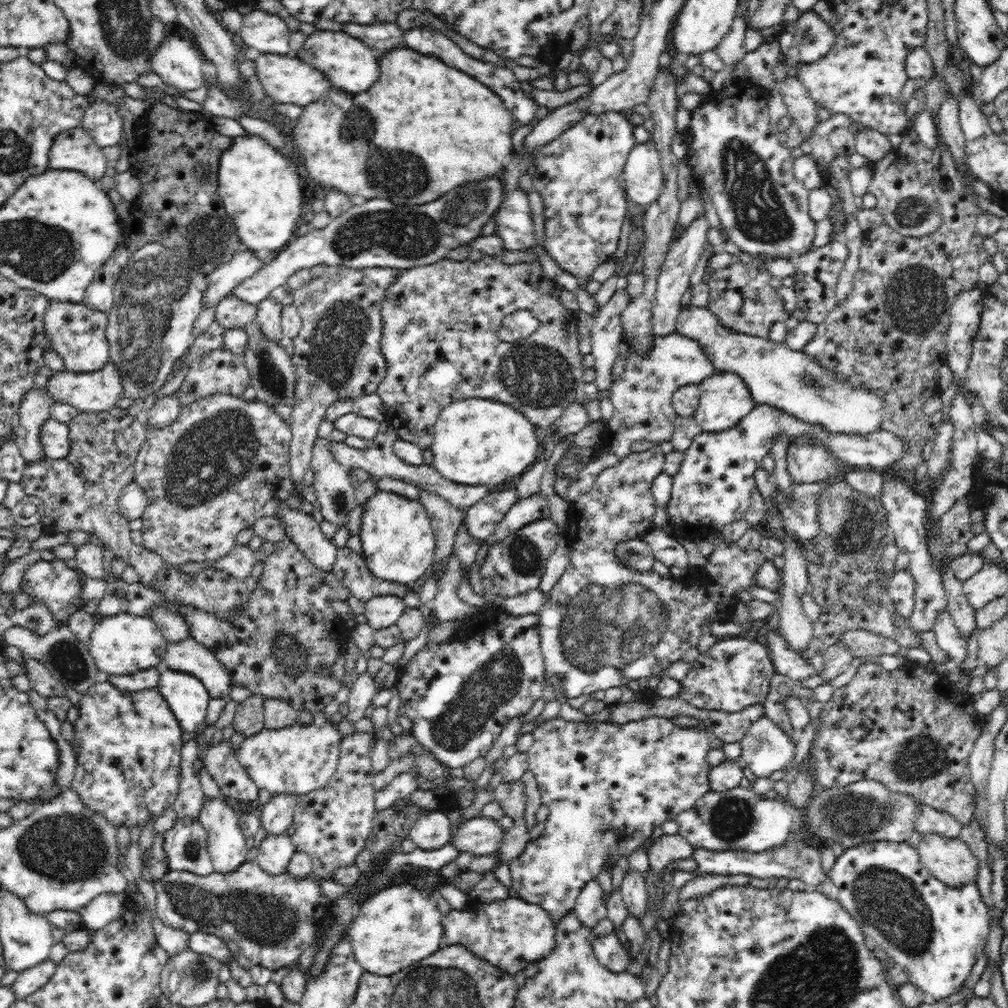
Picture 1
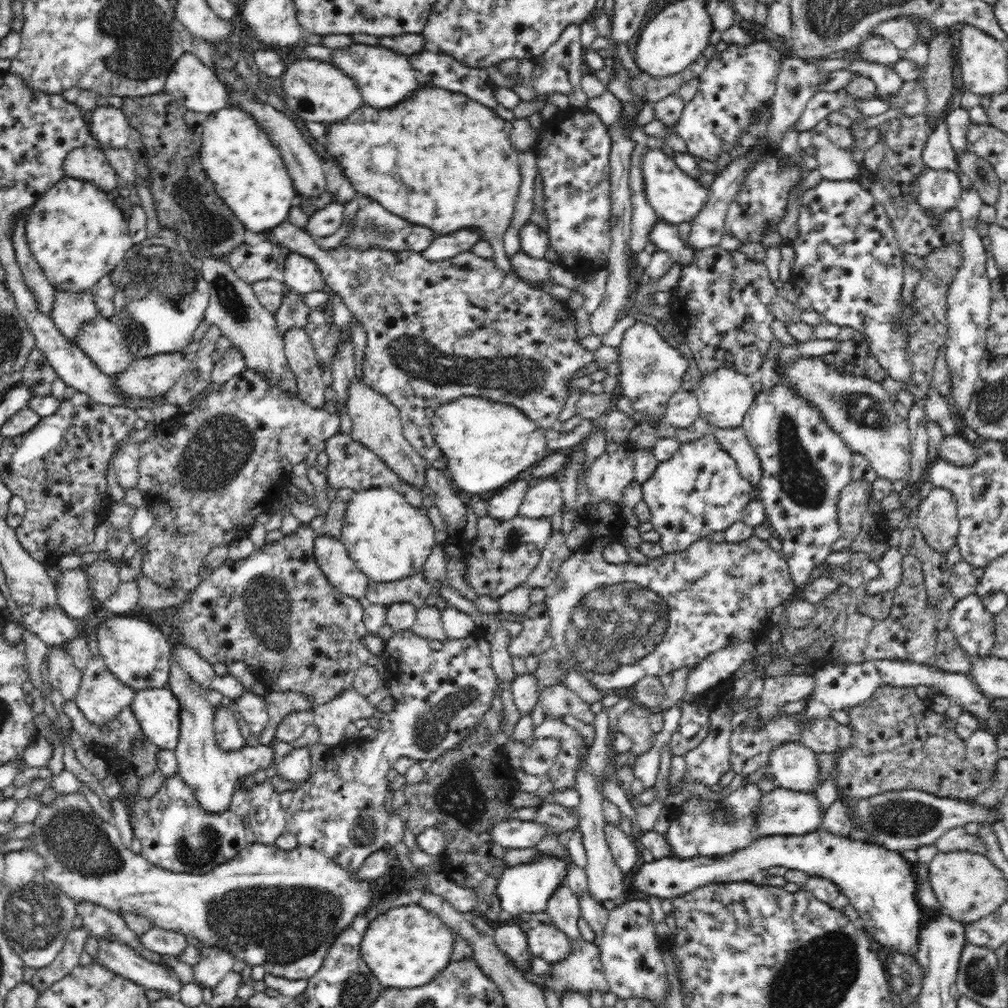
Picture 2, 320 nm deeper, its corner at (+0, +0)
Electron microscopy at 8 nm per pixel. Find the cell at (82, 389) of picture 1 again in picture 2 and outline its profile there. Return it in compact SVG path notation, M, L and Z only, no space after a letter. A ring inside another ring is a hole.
M192 341L176 352L134 358L124 372L114 376L115 383L119 386L122 396L125 396L125 398L134 398L134 396L137 396L137 398L156 398L160 394L167 393L168 389L178 382L188 365L194 360L198 346L198 342Z

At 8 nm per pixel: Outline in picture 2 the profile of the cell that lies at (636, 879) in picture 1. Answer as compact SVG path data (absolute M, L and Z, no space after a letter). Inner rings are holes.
M611 822L604 824L604 836L614 860L625 874L632 872L638 862L638 850L632 838L624 833L618 825Z

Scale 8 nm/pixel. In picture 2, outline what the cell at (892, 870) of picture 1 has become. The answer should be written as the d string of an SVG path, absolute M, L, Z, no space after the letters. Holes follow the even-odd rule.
M821 826L802 835L760 837L746 848L719 857L694 857L680 860L672 857L654 858L643 863L632 876L629 894L642 893L648 898L674 899L710 883L750 881L759 871L784 866L809 876L822 877L836 883L860 913L860 925L884 948L895 948L901 956L908 954L918 942L918 926L924 911L916 901L917 885L908 861L901 852L888 850L866 840L832 834Z

